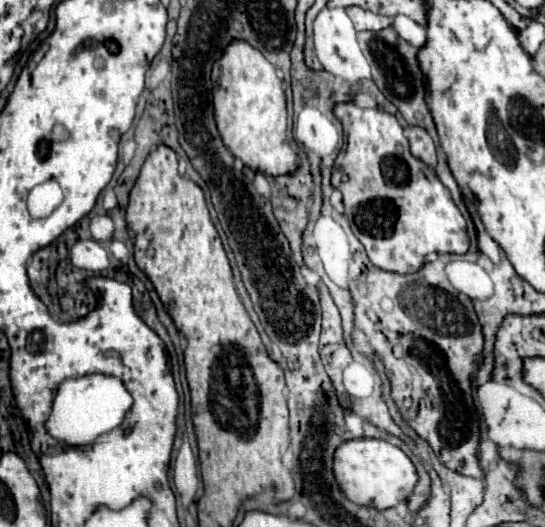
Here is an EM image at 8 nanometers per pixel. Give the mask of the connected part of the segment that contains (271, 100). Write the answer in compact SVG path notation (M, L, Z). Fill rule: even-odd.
M242 39L232 41L212 67L214 119L224 145L252 171L266 175L296 169L296 153L286 143L286 97L274 65Z

